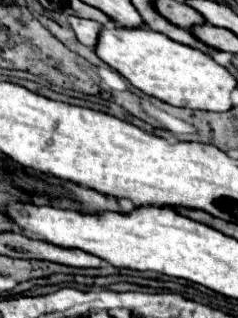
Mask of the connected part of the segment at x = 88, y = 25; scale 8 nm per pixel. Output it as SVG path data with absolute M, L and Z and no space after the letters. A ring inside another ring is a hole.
M68 17L68 23L74 29L74 33L76 33L76 37L82 45L86 45L90 49L96 47L98 33L102 31L100 23L94 23L94 21L88 21L88 19L78 19L78 17Z

